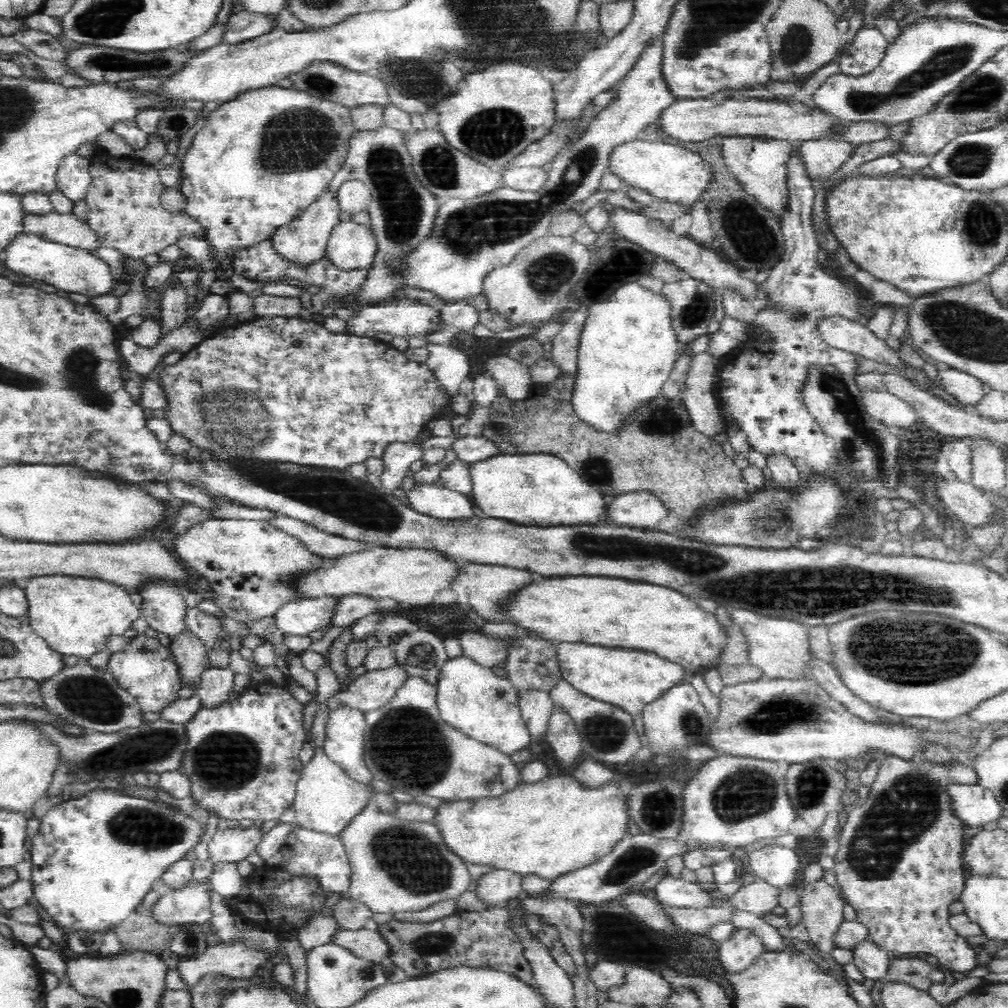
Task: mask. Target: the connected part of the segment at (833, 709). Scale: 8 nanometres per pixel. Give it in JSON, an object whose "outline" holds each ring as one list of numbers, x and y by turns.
{"outline":[[764,677,752,682,725,685,719,699,718,714,711,720,710,730,699,744,736,756,756,756,794,764,812,758,845,760,865,755,870,750,880,750,884,754,913,758,922,738,918,729,906,731,899,724,884,722,868,725,862,722,838,702,832,701,811,678,786,680]]}

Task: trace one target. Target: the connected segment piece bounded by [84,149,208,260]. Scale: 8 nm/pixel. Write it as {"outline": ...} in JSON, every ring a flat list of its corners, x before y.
{"outline":[[97,150,92,157,90,175,92,182,84,196,87,202,87,223,102,239,103,246,113,248,134,260,158,254,174,244,180,236,207,240,208,228,186,213,172,214,158,203,165,186,154,165,138,158,113,157]]}

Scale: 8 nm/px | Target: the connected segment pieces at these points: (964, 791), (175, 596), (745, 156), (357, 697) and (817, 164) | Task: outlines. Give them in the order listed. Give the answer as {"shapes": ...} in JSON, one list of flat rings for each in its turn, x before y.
{"shapes":[[[952,785,949,793,955,802,957,816,968,826,978,827,998,820,1004,814,1004,807,990,790,978,785]],[[154,583,145,586,140,593,143,600,139,608,140,616,149,627,171,638,186,627,182,618,187,606,178,587]],[[724,137,721,152,724,163,744,193,776,217,782,219,789,211,789,190,786,184,785,163,788,161,790,142,758,137]],[[401,666,379,671,367,671,353,685,338,691,328,699,327,707,333,711,340,707,365,712,380,708,411,676]],[[840,138,799,143,802,159,806,161,809,175,816,184,835,174,844,164,848,164,857,147]]]}

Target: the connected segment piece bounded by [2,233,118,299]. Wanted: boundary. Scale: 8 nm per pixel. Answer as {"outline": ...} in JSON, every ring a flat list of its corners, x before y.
{"outline":[[21,234,5,250,2,258,6,266,28,278,46,282,62,292,76,293,92,299,102,294,112,294,118,281,117,274,98,255,52,242,35,234]]}

